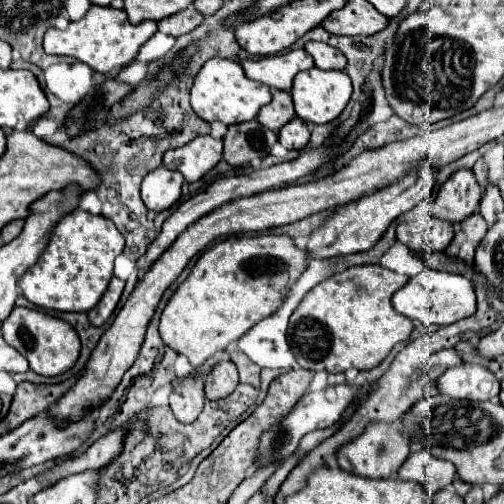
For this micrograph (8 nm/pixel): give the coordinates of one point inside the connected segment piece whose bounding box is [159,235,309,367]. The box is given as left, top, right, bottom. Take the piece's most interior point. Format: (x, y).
(238, 282)

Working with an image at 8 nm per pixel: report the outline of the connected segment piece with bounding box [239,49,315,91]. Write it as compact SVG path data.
M293 49L281 55L271 55L271 57L263 57L263 59L243 59L239 61L243 67L243 73L253 79L259 81L271 89L281 89L281 91L289 91L293 77L299 71L307 71L311 69L313 57L305 51L305 49Z

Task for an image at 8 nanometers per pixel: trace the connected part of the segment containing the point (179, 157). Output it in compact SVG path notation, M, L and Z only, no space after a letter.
M201 135L179 149L169 149L163 157L163 165L183 173L185 181L193 183L211 171L219 163L221 155L223 143L211 135Z

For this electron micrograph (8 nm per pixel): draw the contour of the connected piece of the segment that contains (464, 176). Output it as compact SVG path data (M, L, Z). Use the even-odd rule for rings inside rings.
M463 169L453 173L447 183L441 185L437 199L431 203L431 215L451 225L459 225L477 211L479 199L481 187L477 185L473 171Z

